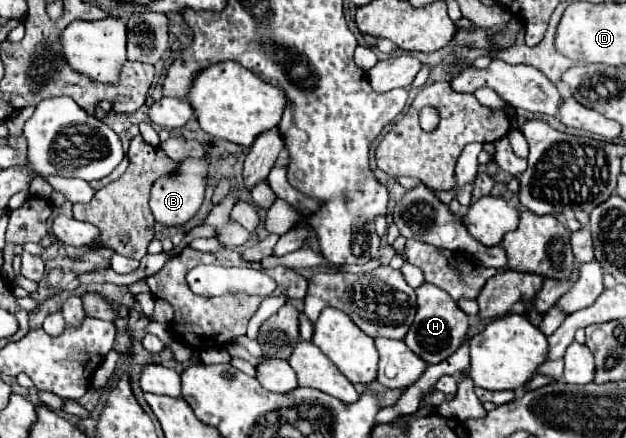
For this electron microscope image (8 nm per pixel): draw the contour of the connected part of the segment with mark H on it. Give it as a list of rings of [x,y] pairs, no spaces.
[[[423,283],[421,287],[417,287],[417,315],[409,333],[405,335],[405,343],[415,355],[419,355],[427,363],[441,363],[467,341],[467,333],[469,317],[455,305],[455,301],[443,289],[431,283]]]

